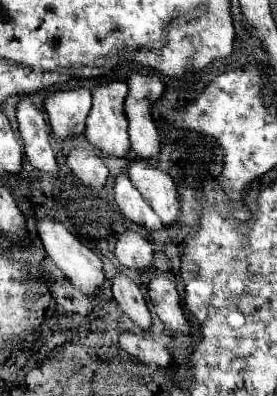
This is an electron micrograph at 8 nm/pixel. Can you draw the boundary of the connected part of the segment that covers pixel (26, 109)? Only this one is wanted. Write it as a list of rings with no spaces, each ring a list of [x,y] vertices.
[[[22,96],[18,102],[18,124],[20,124],[20,136],[24,140],[26,158],[36,170],[42,170],[50,176],[58,176],[60,166],[56,162],[56,154],[50,148],[48,140],[48,124],[44,112],[36,110],[28,96]]]

